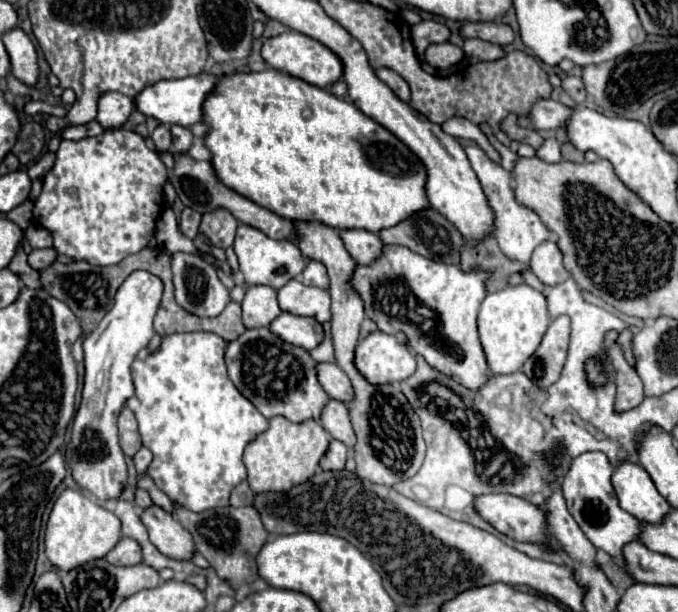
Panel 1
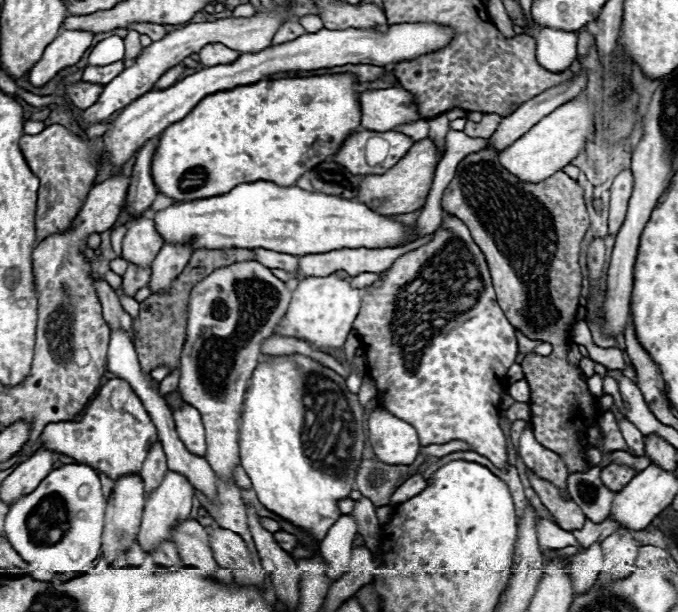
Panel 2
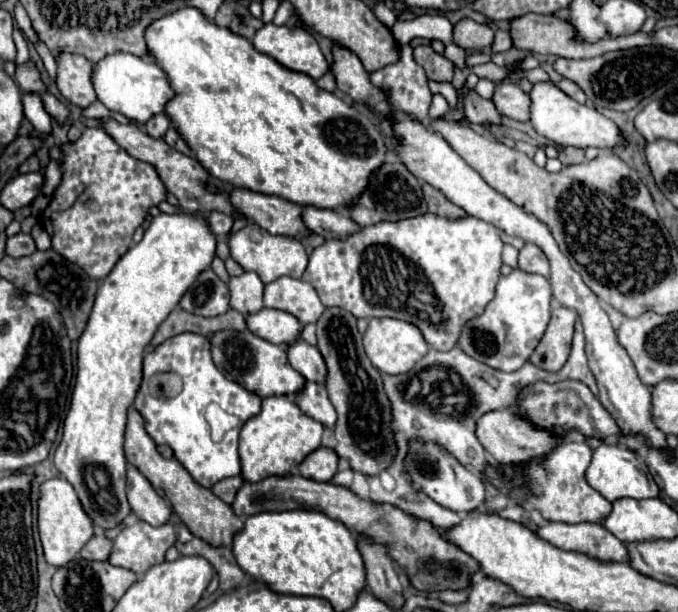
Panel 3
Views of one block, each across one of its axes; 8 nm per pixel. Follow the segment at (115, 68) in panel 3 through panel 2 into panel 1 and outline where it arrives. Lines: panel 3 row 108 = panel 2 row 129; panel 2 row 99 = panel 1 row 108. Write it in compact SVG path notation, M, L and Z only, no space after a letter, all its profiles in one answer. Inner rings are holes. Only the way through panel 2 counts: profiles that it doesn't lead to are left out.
M202 72L198 76L182 78L182 80L160 80L154 86L146 86L136 98L136 108L146 114L148 118L158 118L162 124L180 124L180 126L192 126L204 120L204 98L212 94L216 88L216 82L220 82L218 76Z

